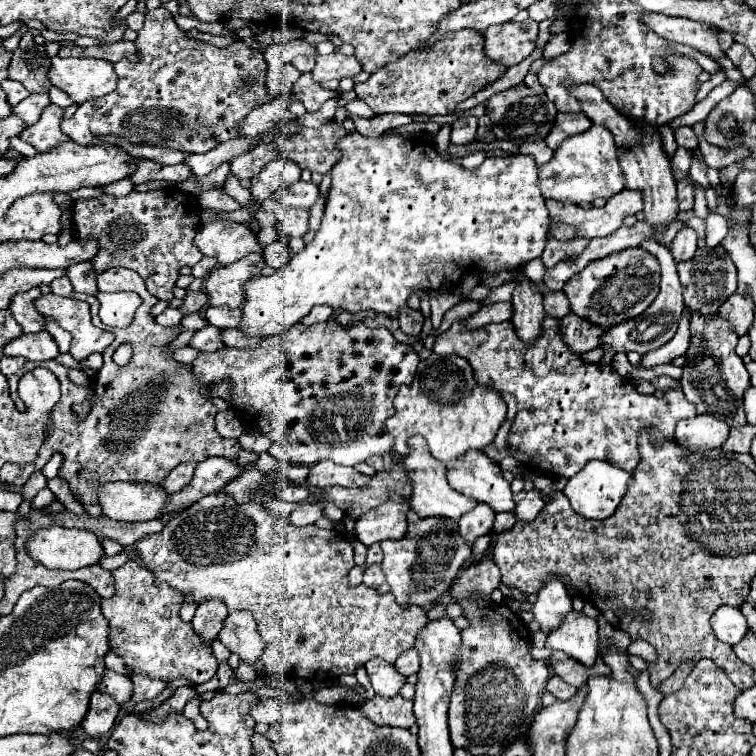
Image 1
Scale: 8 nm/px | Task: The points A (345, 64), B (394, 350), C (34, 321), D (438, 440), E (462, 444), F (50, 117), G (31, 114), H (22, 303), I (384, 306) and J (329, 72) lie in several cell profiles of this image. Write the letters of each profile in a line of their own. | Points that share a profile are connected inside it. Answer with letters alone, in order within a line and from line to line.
A J
B
C H
D E
F
G
I

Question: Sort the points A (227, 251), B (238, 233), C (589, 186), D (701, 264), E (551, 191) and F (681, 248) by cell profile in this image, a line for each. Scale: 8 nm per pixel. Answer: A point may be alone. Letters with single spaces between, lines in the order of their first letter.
A B
C E
D
F

